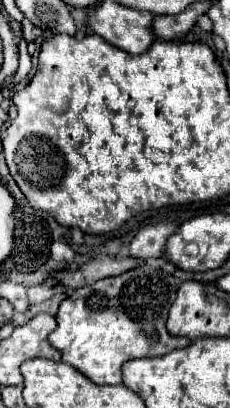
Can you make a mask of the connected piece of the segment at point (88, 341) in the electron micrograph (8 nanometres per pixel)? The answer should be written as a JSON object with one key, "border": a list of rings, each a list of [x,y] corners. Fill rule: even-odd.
{"border":[[[142,264],[140,268],[132,268],[120,276],[102,278],[92,286],[74,290],[60,304],[56,314],[58,328],[48,336],[48,340],[62,352],[62,362],[72,364],[94,384],[122,384],[120,368],[124,362],[132,358],[158,358],[190,344],[190,340],[174,338],[166,330],[166,318],[176,290],[178,284],[174,274],[152,264]],[[76,294],[80,296],[76,298]],[[108,296],[120,298],[116,302],[116,298]]]}

